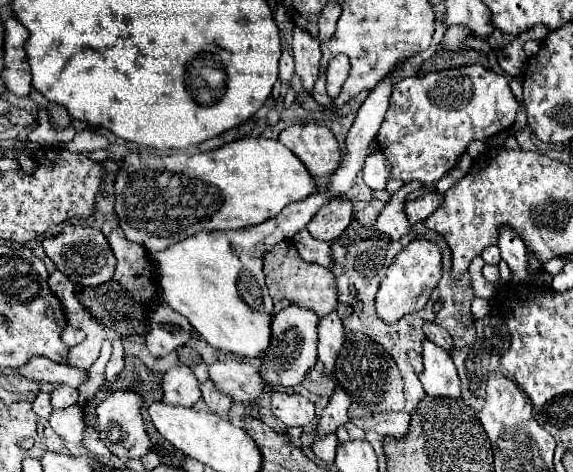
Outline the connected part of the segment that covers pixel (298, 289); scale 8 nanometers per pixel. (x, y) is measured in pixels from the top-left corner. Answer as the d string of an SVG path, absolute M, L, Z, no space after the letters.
M280 241L274 245L270 253L264 257L264 275L270 289L270 295L274 299L274 313L284 309L288 303L296 303L304 309L316 311L320 317L336 311L336 279L330 269L320 265L310 265L302 261L298 255L298 249L294 241Z

